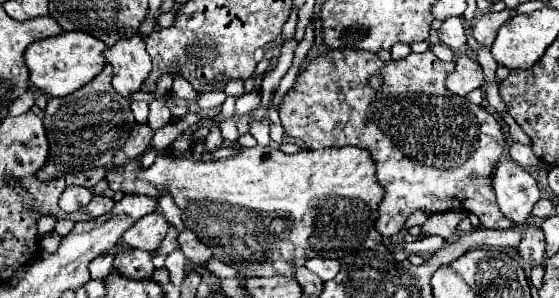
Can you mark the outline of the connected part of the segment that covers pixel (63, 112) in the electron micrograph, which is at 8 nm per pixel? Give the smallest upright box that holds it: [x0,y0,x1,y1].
[37,65,135,181]

